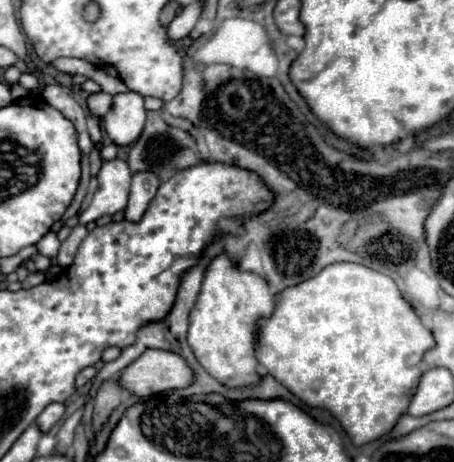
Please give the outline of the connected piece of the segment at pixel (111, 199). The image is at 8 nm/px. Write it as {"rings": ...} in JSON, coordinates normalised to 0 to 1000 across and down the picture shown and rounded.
{"rings":[[[251,342],[225,351],[225,364],[216,372],[216,411],[203,429],[203,442],[176,463],[176,481],[194,485],[203,476],[216,476],[220,468],[273,455],[282,437],[286,394],[291,372],[273,346]]]}

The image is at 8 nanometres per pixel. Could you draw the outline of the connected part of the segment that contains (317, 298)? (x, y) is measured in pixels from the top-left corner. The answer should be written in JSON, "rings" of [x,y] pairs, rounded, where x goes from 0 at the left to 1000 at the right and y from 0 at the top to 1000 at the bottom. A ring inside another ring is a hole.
{"rings":[[[775,567],[727,571],[687,606],[626,628],[604,680],[590,693],[573,693],[568,706],[564,775],[573,792],[674,879],[727,892],[780,965],[802,965],[863,935],[877,905],[899,887],[907,848],[916,848],[934,766],[960,749],[952,719],[881,641],[872,610],[850,593]]]}

